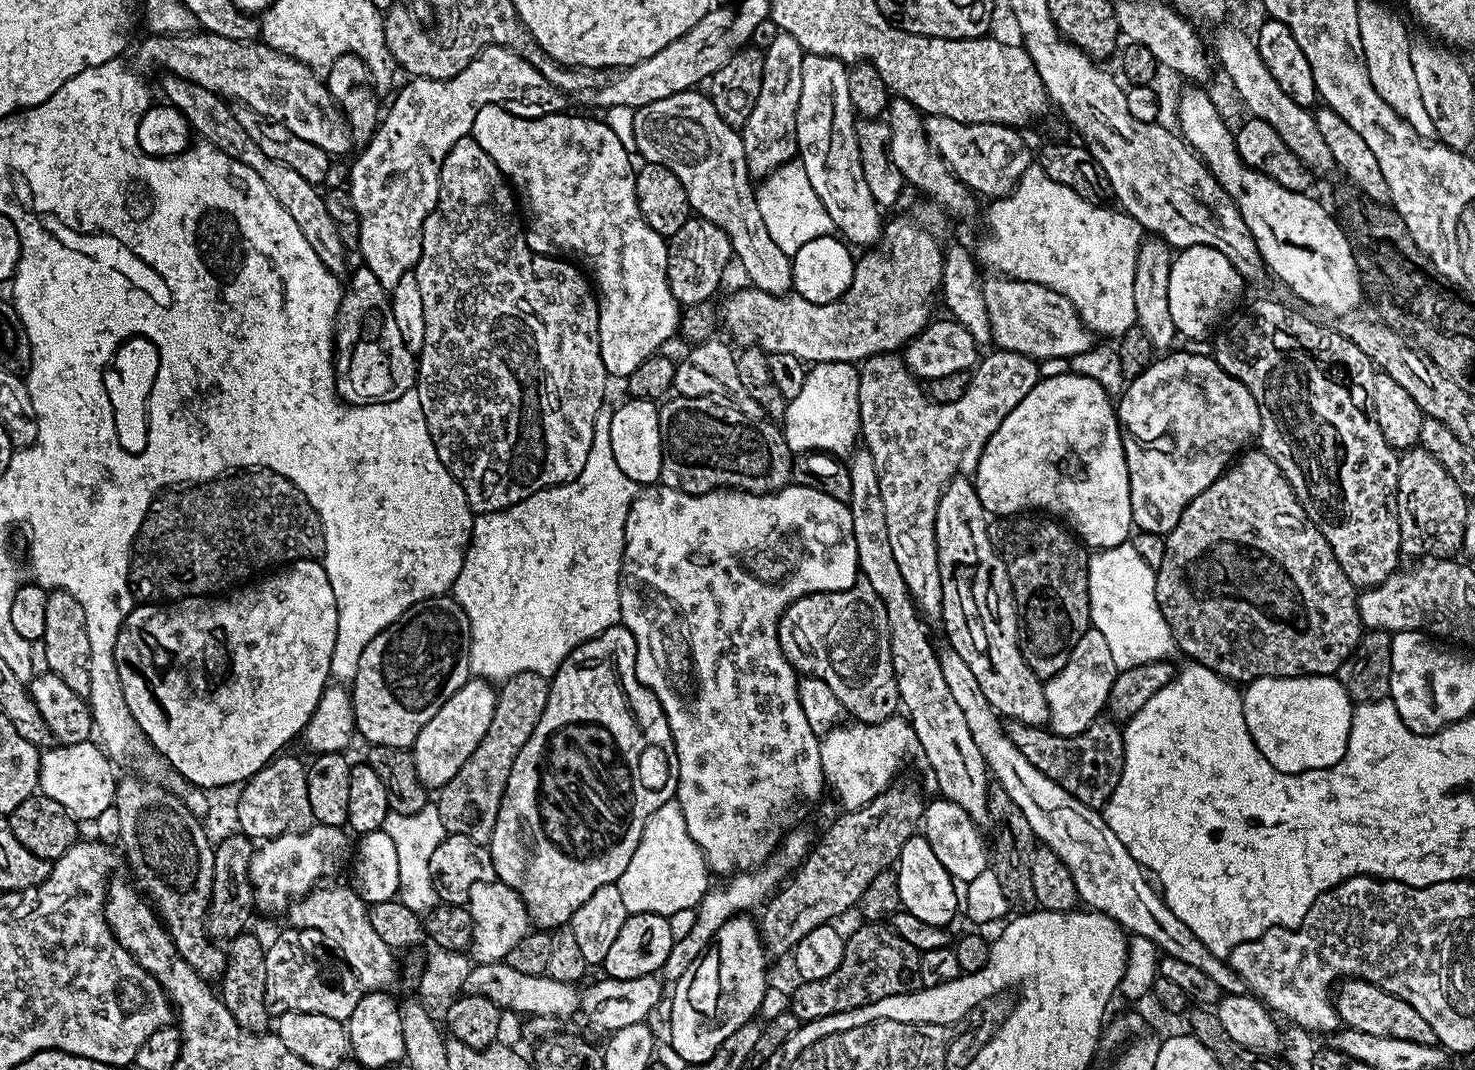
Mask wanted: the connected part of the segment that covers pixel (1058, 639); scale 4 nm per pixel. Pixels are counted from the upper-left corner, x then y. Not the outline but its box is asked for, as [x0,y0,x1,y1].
[988,514,1090,682]

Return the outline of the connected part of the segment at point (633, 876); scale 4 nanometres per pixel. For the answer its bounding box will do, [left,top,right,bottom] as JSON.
[618,799,710,916]

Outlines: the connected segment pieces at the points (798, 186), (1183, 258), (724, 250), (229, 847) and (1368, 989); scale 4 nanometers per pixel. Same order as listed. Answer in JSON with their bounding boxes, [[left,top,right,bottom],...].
[[758,158,835,258],[1170,244,1246,340],[667,216,733,307],[208,834,256,942],[1334,978,1436,1044]]

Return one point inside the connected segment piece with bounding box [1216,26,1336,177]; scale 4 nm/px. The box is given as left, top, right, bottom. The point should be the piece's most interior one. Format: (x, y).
(1264, 100)

